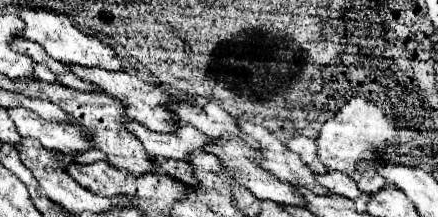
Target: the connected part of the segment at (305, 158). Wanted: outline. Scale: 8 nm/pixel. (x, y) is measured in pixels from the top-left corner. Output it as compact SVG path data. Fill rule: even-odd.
M295 137L287 143L287 147L295 153L301 155L301 161L307 163L315 173L327 173L329 169L321 163L321 159L317 157L317 143L315 139L309 139L309 137Z

